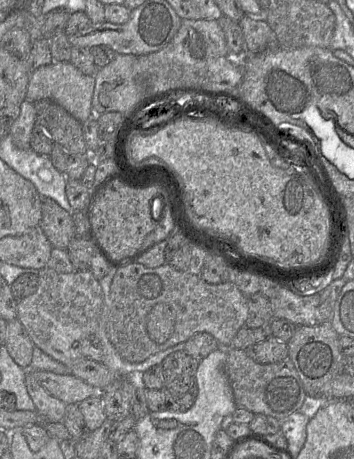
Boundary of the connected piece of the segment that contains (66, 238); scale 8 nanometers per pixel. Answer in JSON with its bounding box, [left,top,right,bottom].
[40,197,75,249]

